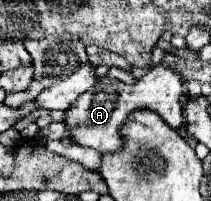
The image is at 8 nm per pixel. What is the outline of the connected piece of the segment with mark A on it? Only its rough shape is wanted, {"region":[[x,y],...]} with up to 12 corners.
{"region":[[163,63],[119,91],[79,95],[69,139],[99,153],[123,149],[119,135],[137,109],[175,131],[185,127],[179,75]]}

